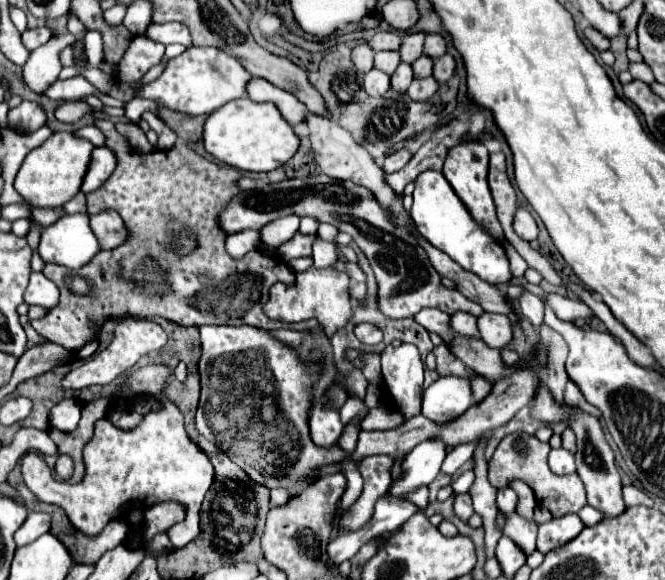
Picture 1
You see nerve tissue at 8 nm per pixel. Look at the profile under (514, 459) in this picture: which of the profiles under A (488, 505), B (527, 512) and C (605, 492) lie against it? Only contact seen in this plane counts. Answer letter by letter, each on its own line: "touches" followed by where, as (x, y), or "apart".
A: touches (489, 479)
B: touches (527, 485)
C: touches (584, 487)

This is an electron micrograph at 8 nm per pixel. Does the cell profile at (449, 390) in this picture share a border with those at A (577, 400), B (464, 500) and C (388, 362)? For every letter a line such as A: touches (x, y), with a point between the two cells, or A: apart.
A: apart
B: apart
C: touches (421, 401)

